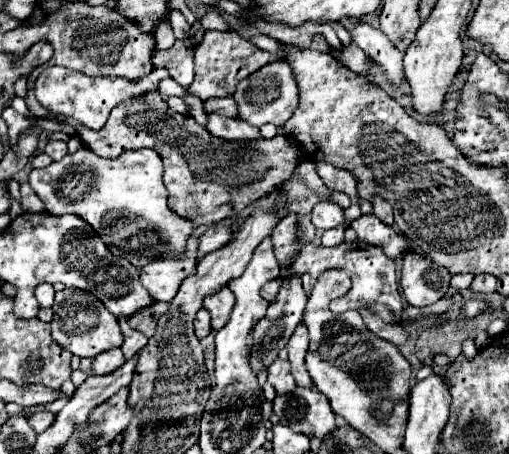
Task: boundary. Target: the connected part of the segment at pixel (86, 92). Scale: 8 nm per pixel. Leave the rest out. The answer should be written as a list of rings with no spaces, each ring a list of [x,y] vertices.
[[[50,66],[50,68],[46,68],[46,70],[40,74],[40,78],[36,80],[36,98],[38,98],[38,102],[40,102],[44,108],[52,110],[54,114],[70,116],[70,118],[78,120],[80,124],[86,124],[86,126],[92,128],[92,130],[100,130],[100,128],[106,124],[108,114],[110,114],[110,110],[112,110],[116,104],[120,104],[124,98],[158,90],[158,82],[160,82],[162,78],[166,78],[166,76],[168,76],[166,70],[154,68],[154,70],[152,70],[148,76],[144,76],[142,80],[130,82],[130,80],[116,78],[116,76],[90,78],[90,76],[86,76],[86,74],[80,74],[80,72],[62,68],[62,66]]]

